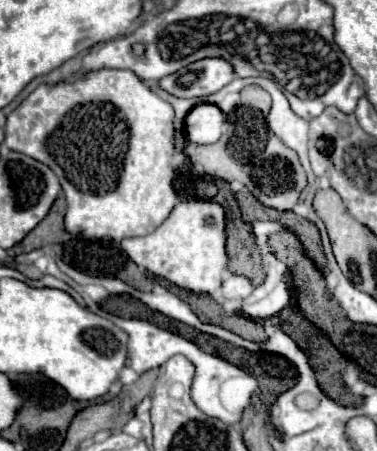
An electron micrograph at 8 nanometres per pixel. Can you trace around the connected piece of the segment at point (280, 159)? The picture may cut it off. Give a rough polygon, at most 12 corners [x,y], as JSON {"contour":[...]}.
{"contour":[[246,86],[234,126],[198,146],[206,174],[292,210],[306,188],[298,154],[266,126],[268,92]]}

